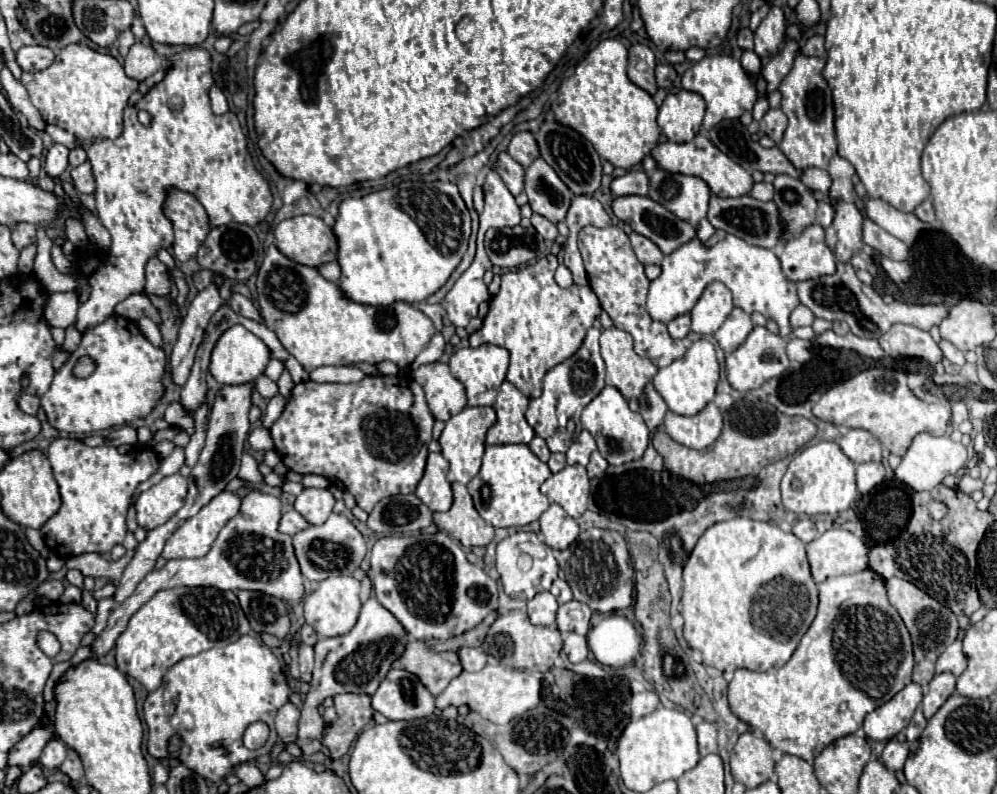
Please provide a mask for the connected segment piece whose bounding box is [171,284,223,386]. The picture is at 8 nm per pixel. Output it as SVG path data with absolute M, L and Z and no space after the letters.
M209 284L205 290L197 292L197 296L191 300L187 308L187 316L183 318L183 324L179 330L179 338L171 352L171 372L173 372L175 384L183 386L187 382L191 366L193 366L195 350L203 340L203 332L211 316L217 312L221 304L223 300L219 296L217 284Z

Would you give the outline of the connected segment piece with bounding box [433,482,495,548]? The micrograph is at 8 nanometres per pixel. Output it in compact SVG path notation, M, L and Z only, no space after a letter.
M451 484L453 488L453 506L447 512L435 512L433 522L441 532L457 538L465 548L487 546L493 540L495 528L487 524L477 510L467 492L465 484Z

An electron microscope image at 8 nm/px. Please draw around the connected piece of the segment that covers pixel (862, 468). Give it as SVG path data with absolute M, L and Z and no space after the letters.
M881 462L877 464L859 464L857 466L857 490L861 494L871 492L877 484L881 484L885 478L885 470Z

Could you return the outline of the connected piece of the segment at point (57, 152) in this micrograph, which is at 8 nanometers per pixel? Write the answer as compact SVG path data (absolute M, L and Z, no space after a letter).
M53 144L53 148L45 156L45 166L43 166L49 178L59 178L67 170L69 166L67 156L69 156L69 150L63 144Z

